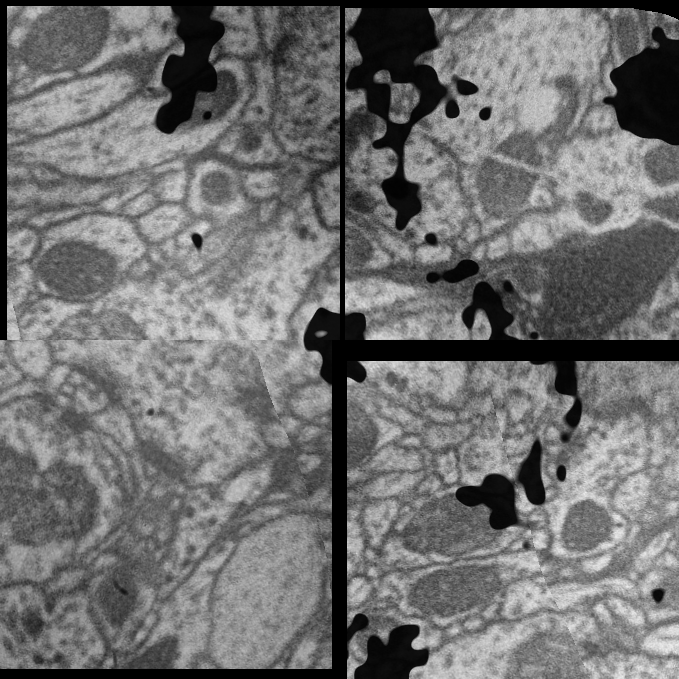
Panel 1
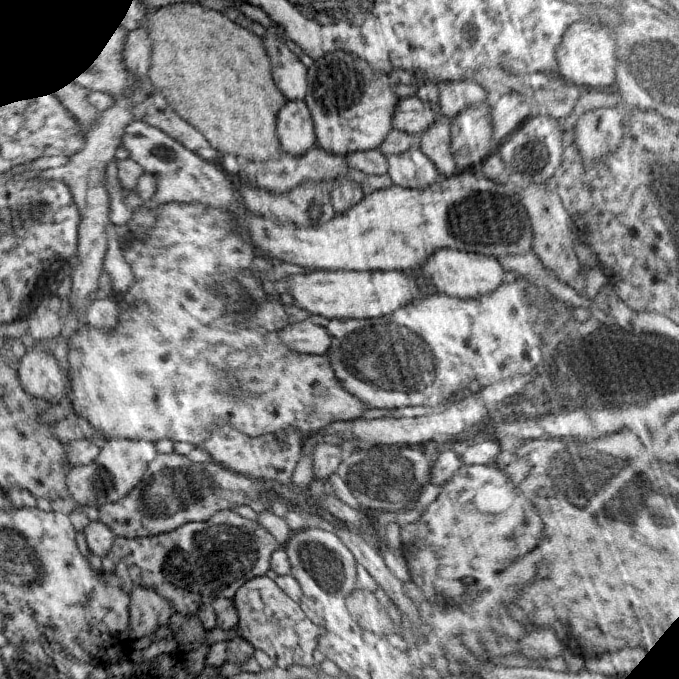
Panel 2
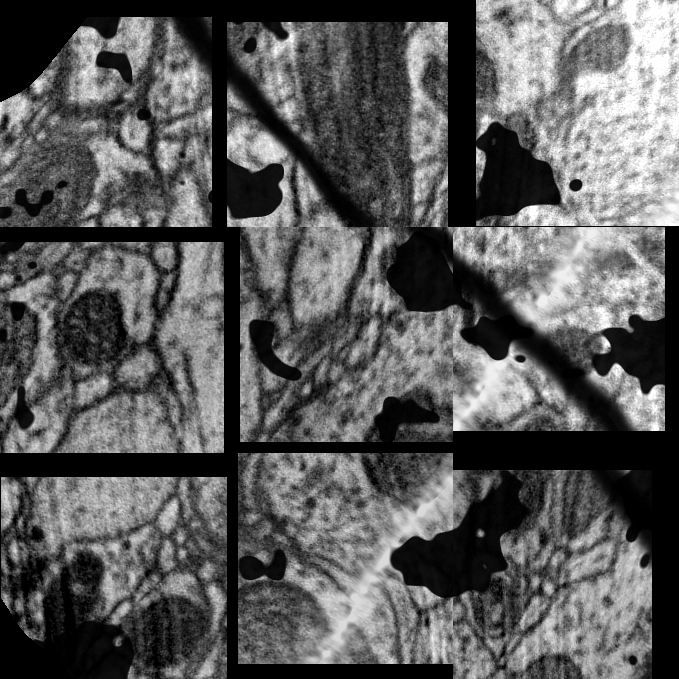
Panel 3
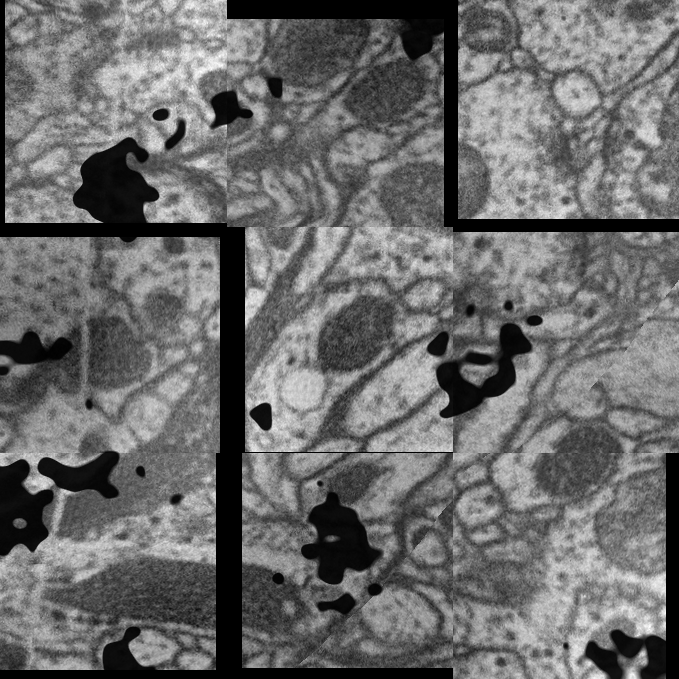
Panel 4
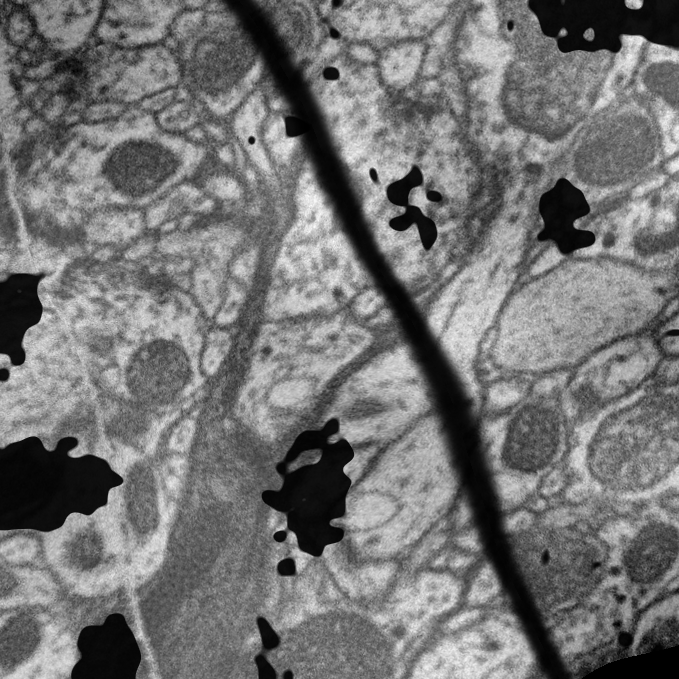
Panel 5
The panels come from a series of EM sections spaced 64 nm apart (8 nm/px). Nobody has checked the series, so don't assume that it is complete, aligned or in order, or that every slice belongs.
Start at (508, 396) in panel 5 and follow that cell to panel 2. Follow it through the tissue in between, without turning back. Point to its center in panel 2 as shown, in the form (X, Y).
(294, 129)

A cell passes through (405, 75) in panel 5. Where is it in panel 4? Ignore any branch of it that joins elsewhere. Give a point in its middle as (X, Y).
(578, 96)

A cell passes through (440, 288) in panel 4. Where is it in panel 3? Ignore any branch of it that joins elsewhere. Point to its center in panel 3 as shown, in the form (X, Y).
(362, 346)

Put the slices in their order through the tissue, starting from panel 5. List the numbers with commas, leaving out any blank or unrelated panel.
5, 3, 4, 1, 2

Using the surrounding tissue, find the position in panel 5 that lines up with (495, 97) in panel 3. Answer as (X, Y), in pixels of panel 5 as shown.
(131, 473)

